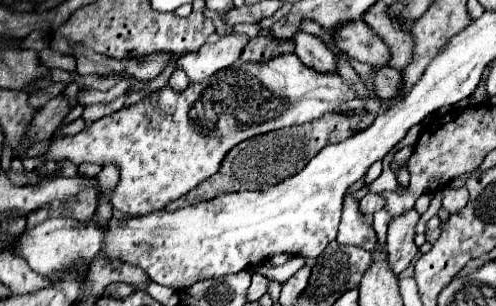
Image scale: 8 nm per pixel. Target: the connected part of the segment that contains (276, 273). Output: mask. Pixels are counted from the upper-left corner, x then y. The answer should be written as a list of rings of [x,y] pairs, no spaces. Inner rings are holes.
[[[291,256],[291,260],[287,264],[283,264],[283,266],[273,266],[271,262],[265,262],[265,264],[255,266],[253,272],[259,272],[259,274],[263,274],[263,276],[267,276],[267,278],[277,280],[279,284],[283,284],[283,282],[287,282],[303,266],[305,266],[305,258]]]

